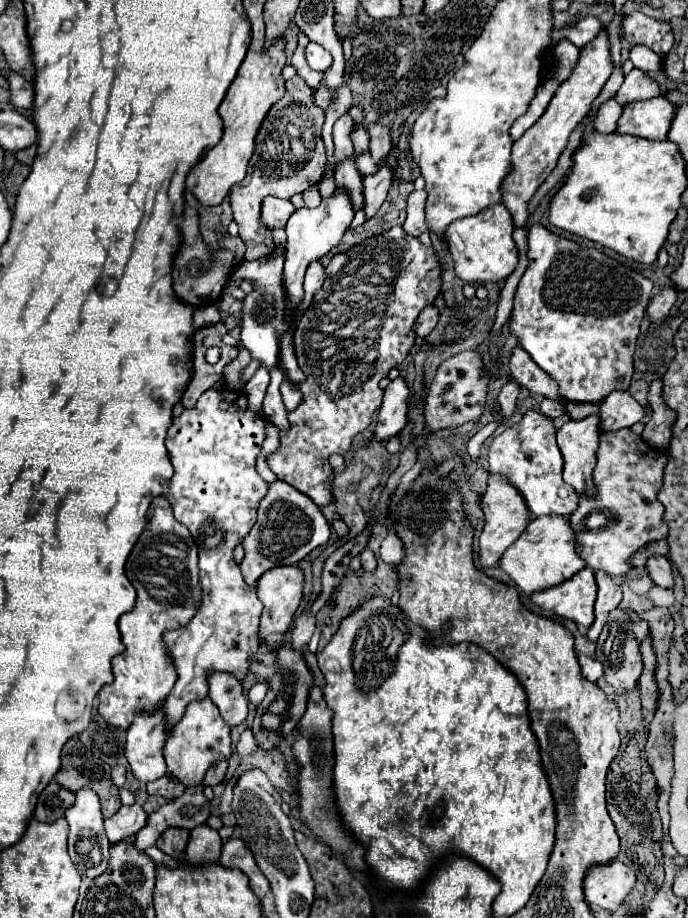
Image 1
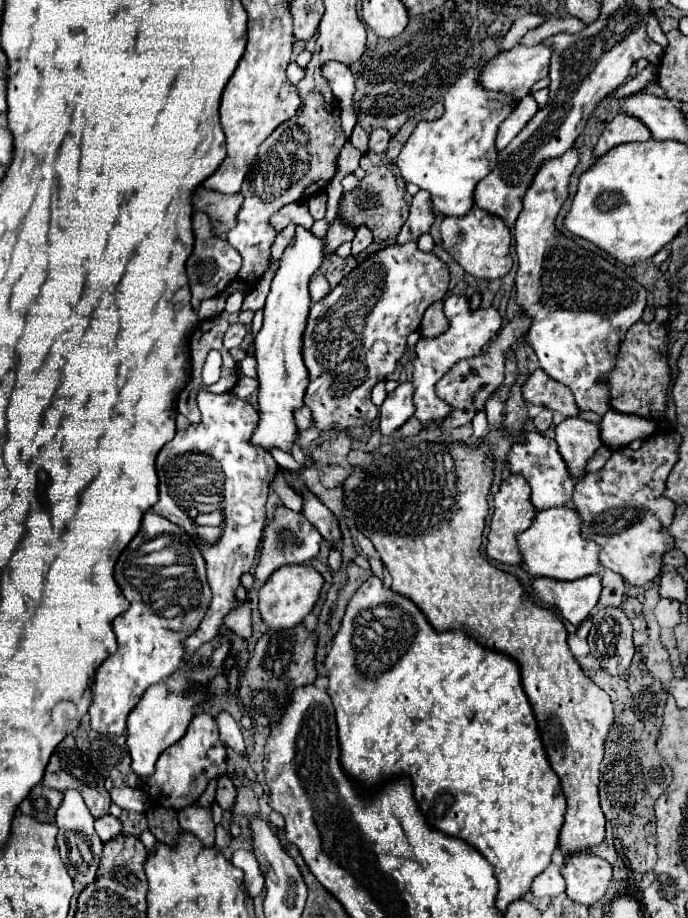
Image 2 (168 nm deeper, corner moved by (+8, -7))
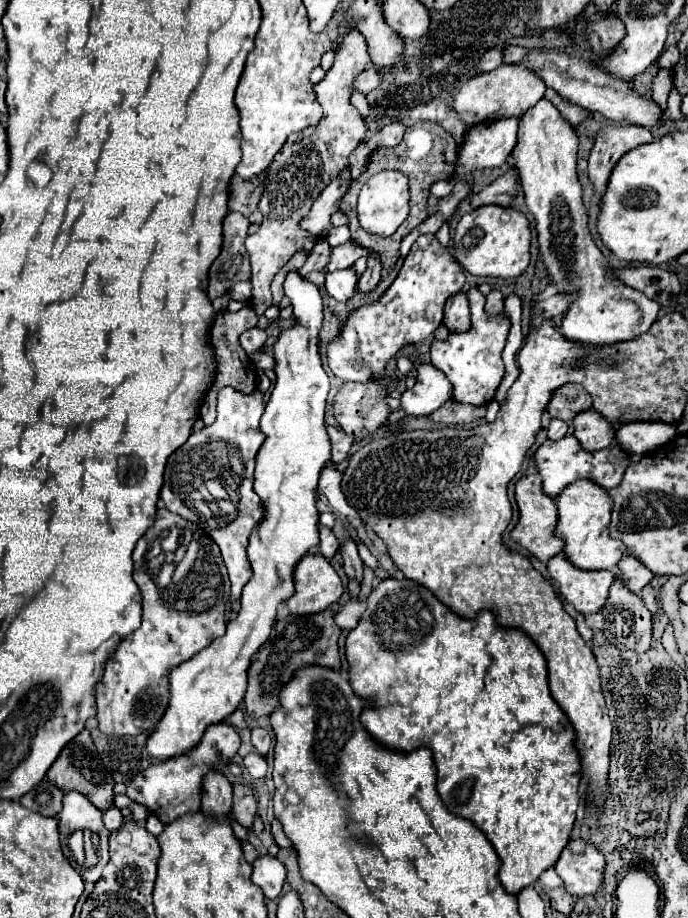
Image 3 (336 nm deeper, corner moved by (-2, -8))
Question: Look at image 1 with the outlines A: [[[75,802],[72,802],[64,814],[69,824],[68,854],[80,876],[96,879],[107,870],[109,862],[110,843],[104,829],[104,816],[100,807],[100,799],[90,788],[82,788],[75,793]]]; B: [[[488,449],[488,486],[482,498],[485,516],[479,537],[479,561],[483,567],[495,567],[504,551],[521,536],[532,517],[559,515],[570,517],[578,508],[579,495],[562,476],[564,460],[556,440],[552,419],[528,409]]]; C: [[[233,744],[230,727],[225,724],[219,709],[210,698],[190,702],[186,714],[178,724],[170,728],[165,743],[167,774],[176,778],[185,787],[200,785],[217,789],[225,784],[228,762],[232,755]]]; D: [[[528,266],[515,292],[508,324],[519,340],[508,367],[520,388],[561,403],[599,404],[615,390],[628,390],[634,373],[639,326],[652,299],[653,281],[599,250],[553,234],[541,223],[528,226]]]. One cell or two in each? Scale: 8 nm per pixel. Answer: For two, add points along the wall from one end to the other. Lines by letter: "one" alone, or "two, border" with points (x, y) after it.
A: one
B: two, border (490, 475), (497, 472), (502, 473), (520, 492), (528, 512), (532, 516)
C: two, border (226, 761), (224, 759), (217, 761), (204, 774), (202, 784)
D: two, border (519, 345), (556, 382), (559, 394), (566, 400)

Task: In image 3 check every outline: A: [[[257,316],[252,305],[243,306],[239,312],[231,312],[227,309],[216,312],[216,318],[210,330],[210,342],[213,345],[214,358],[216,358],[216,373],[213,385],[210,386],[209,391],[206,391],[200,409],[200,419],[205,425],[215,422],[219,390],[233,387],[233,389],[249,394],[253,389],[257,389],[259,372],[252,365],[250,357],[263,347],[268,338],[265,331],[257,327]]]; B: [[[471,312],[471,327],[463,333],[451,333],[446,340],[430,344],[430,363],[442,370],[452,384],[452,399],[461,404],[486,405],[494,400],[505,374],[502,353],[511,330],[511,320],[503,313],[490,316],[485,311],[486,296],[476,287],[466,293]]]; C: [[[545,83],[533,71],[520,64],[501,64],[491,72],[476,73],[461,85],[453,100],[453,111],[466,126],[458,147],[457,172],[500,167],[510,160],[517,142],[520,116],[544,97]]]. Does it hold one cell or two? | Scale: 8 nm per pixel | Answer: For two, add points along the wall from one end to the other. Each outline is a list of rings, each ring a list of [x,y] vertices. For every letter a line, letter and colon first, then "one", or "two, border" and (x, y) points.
A: two, border (256, 327), (250, 327), (238, 338), (240, 346), (250, 356)
B: one
C: two, border (519, 117), (511, 116), (495, 120), (484, 120), (466, 127)

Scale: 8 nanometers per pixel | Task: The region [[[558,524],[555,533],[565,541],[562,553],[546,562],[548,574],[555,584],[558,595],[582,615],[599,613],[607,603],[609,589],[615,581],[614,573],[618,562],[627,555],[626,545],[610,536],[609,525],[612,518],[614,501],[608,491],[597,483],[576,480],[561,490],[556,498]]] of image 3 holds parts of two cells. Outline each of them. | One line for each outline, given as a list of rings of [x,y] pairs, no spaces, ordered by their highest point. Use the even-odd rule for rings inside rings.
[[[576,480],[561,490],[556,498],[558,508],[558,524],[555,533],[565,541],[562,553],[566,554],[566,561],[581,570],[607,570],[616,573],[618,562],[627,555],[626,545],[610,536],[609,525],[612,518],[614,501],[608,491],[597,483]]]
[[[565,553],[550,558],[546,568],[558,595],[582,615],[599,613],[607,603],[610,586],[615,581],[614,572],[576,569],[566,561]]]

